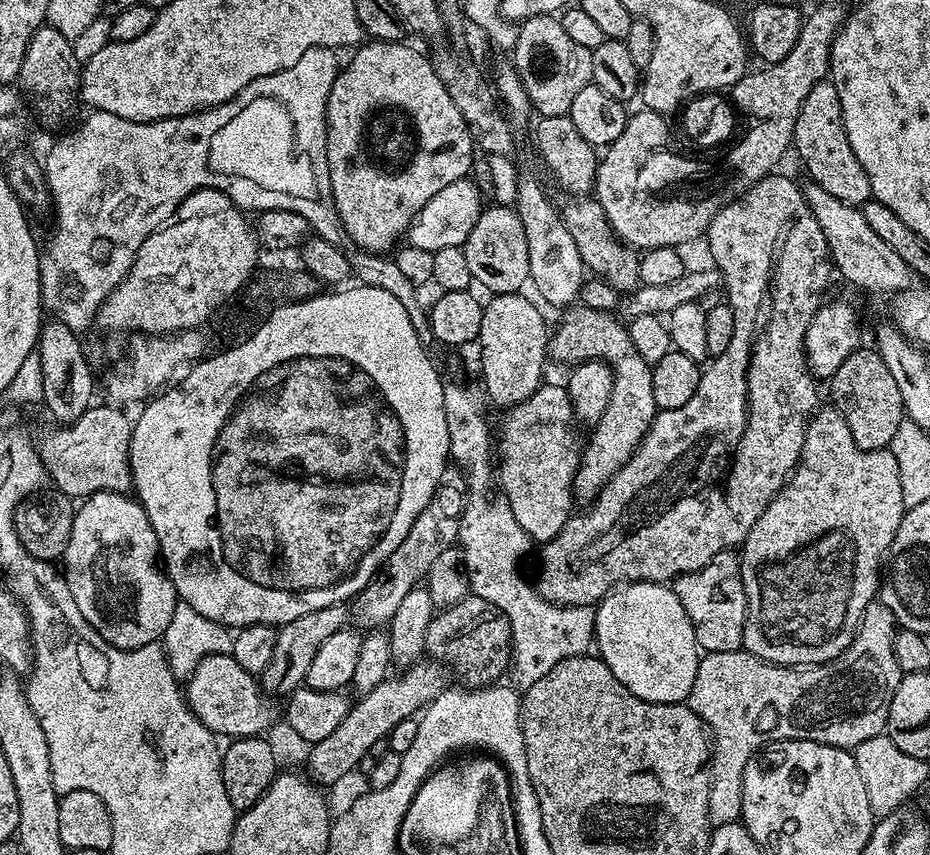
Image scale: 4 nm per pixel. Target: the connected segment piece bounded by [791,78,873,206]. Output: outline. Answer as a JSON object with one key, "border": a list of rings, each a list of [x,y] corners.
{"border":[[[831,79],[819,80],[806,94],[791,133],[794,152],[800,155],[805,170],[812,175],[811,183],[822,186],[826,194],[847,204],[862,206],[873,199],[870,178],[866,178],[862,162],[850,150],[850,138],[846,138],[846,126],[842,122],[842,102],[838,102],[838,90]]]}

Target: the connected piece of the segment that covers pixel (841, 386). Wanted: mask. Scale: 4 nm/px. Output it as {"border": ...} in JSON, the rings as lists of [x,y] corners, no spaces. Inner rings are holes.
{"border":[[[861,346],[850,353],[846,362],[842,362],[831,376],[831,403],[840,411],[842,418],[846,418],[846,426],[850,426],[854,442],[858,442],[862,450],[878,450],[891,445],[894,434],[898,434],[898,426],[906,419],[906,413],[898,382],[894,382],[879,352],[868,348]]]}

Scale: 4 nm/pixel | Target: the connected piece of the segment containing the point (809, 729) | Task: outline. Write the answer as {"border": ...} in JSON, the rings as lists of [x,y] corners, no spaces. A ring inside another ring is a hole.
{"border":[[[873,602],[866,606],[864,617],[860,620],[860,625],[856,627],[856,636],[850,642],[850,646],[840,656],[834,660],[827,660],[824,664],[805,664],[803,666],[789,666],[787,664],[772,664],[768,660],[758,658],[754,654],[743,650],[738,652],[704,652],[698,662],[698,674],[694,674],[694,686],[690,690],[686,701],[689,708],[698,714],[698,718],[703,722],[705,728],[710,733],[710,779],[708,781],[708,819],[713,825],[734,824],[740,820],[742,810],[742,774],[746,762],[751,756],[756,755],[766,744],[773,740],[813,740],[829,744],[835,748],[847,748],[855,750],[859,744],[866,742],[866,738],[874,738],[881,735],[888,726],[888,711],[890,702],[894,698],[894,690],[898,690],[898,682],[901,678],[900,667],[894,658],[894,638],[898,631],[898,625],[890,610],[879,602]]]}

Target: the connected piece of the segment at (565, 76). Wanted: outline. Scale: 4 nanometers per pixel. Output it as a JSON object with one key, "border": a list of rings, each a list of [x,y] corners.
{"border":[[[555,15],[530,16],[516,32],[516,47],[510,52],[510,60],[530,98],[533,113],[567,116],[578,90],[592,83],[592,49],[571,40]]]}

